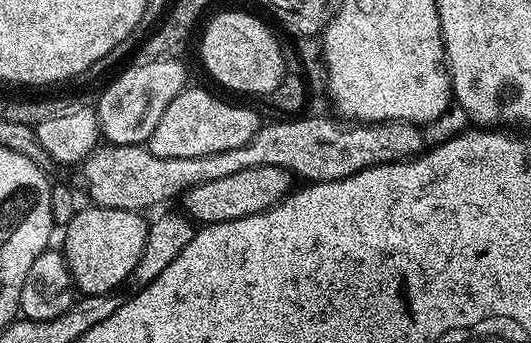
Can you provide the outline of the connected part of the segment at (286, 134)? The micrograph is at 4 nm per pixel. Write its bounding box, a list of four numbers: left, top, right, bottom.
[84,116,428,211]

